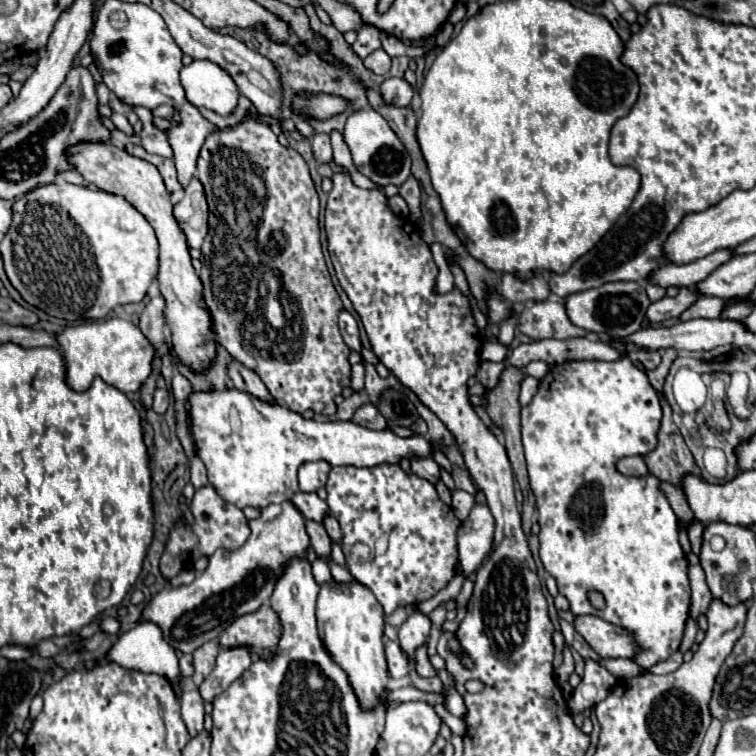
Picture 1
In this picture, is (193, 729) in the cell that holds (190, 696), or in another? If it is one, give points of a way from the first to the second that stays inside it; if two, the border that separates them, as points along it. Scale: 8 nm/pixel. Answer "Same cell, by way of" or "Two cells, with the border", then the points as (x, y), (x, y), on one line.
Same cell, by way of (188, 712)

